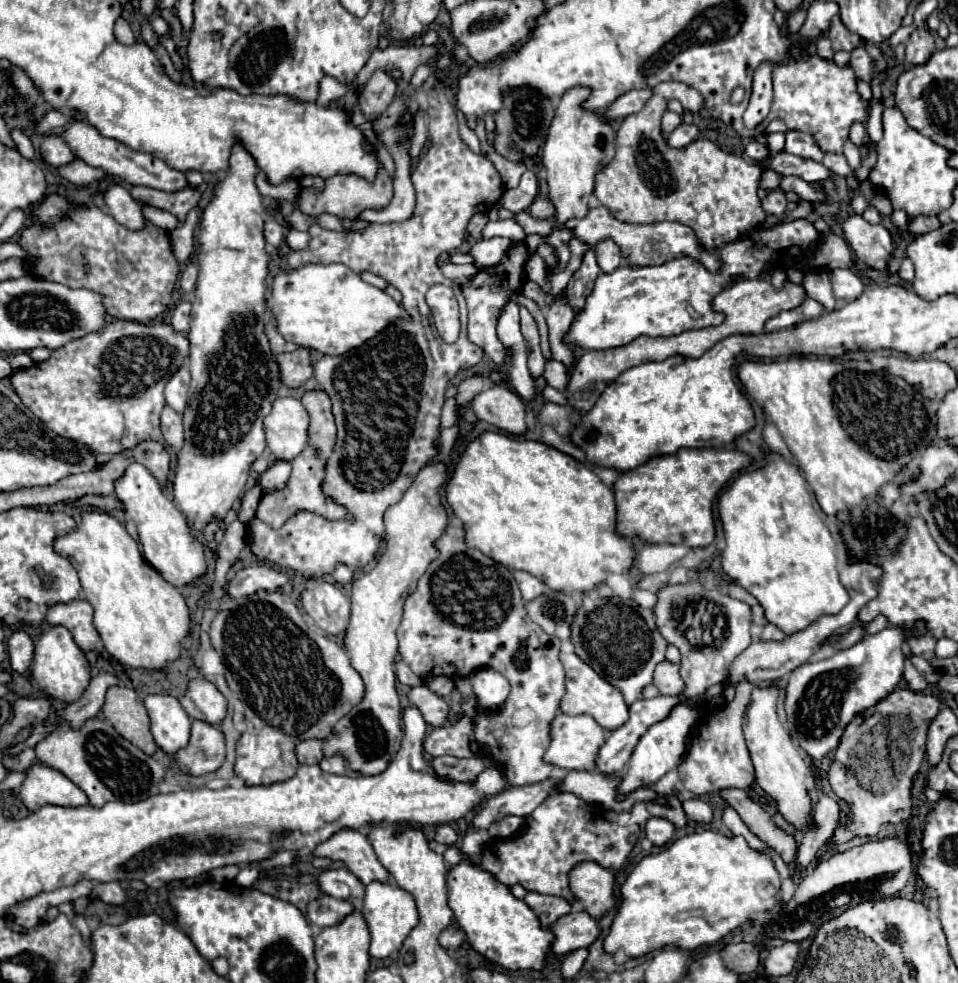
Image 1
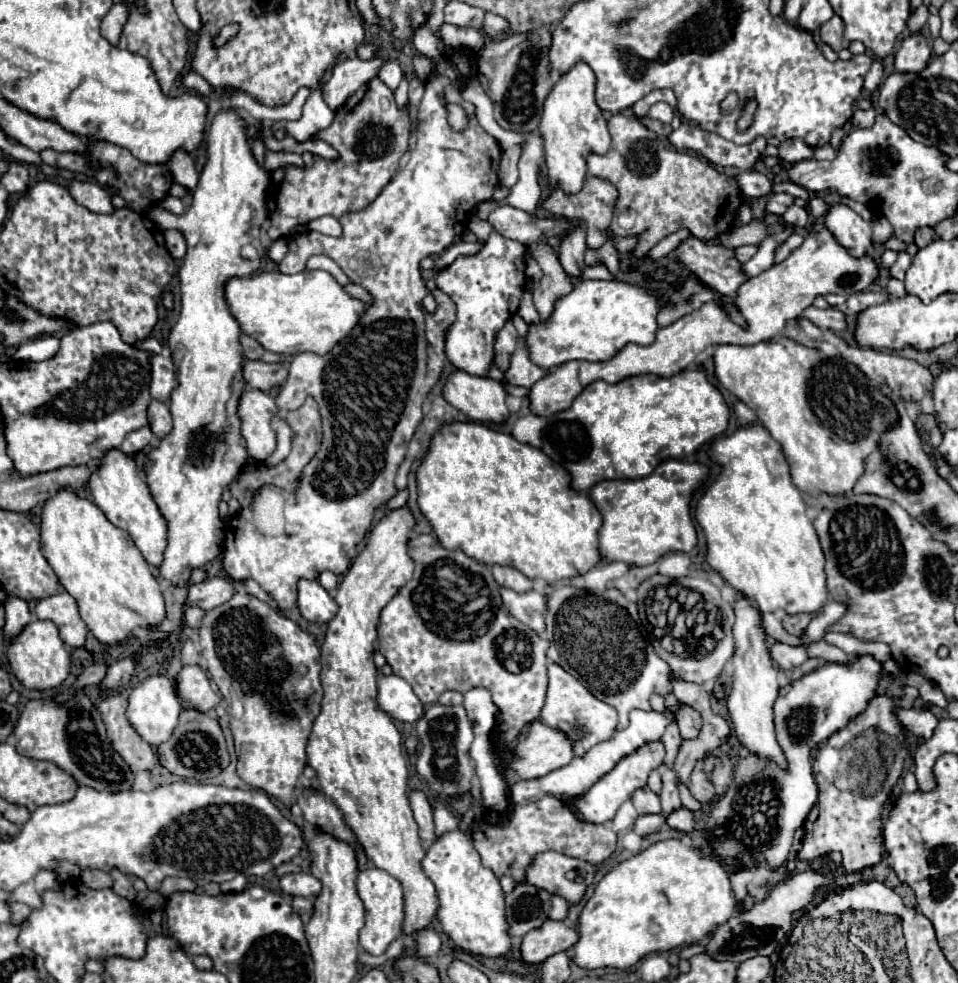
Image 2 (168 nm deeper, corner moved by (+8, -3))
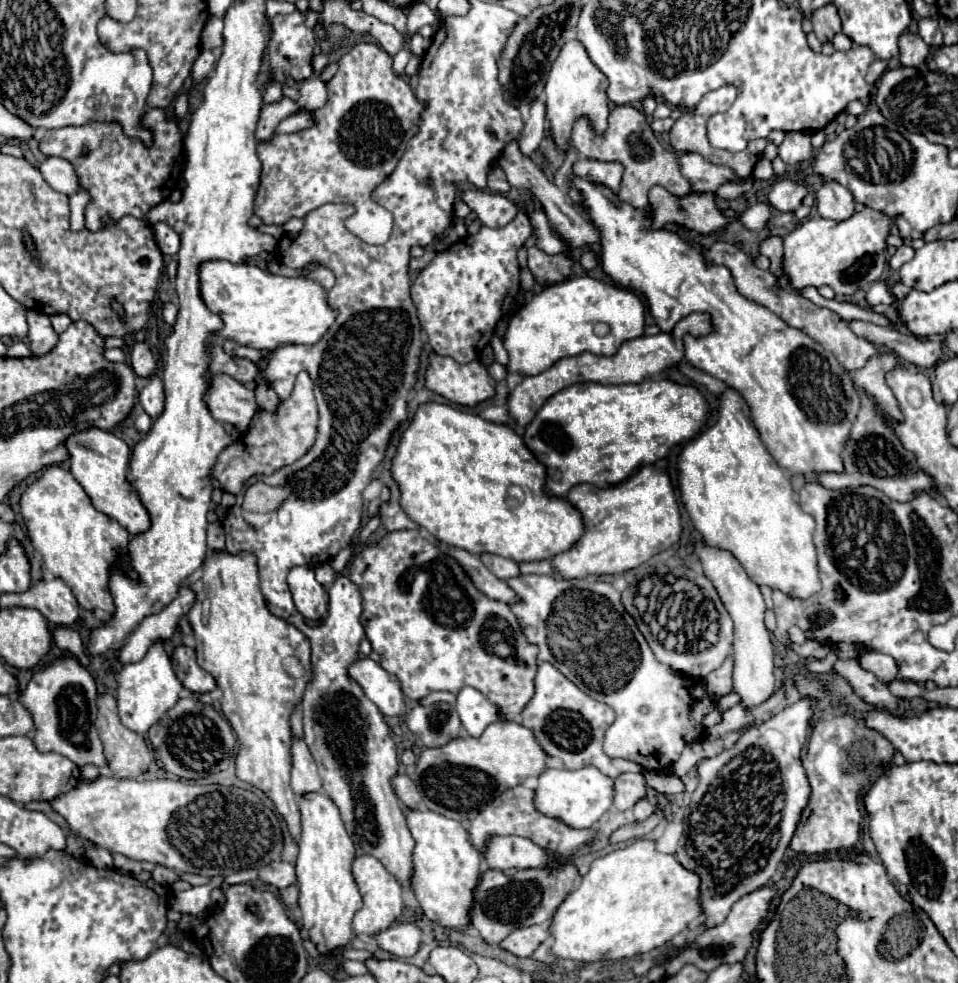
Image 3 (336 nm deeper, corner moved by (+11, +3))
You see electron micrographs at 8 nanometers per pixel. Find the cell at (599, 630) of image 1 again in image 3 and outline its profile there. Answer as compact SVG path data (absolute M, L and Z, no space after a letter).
M530 574L510 578L508 586L514 588L516 594L522 598L520 604L514 604L510 608L516 614L520 626L524 628L526 638L538 642L538 660L550 662L564 676L568 676L582 692L614 708L616 720L604 736L604 752L608 756L634 760L654 770L670 770L684 746L704 738L700 722L712 710L712 702L704 690L704 684L700 680L674 672L670 666L660 664L654 658L634 618L626 612L620 600L620 592L614 590L610 582L596 580L582 584L578 578L556 580L552 576Z

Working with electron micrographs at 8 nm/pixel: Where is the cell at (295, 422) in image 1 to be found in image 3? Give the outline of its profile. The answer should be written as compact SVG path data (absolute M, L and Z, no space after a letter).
M224 374L212 376L212 386L206 394L206 404L218 422L232 424L240 436L248 432L252 416L260 412L254 390Z

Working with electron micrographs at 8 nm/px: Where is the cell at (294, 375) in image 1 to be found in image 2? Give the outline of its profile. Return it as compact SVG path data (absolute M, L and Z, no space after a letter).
M243 362L243 380L249 388L267 392L269 388L277 388L287 378L285 364L267 364L267 362Z

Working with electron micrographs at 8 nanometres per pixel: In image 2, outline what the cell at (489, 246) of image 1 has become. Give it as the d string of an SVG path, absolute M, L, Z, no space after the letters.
M455 242L451 244L437 260L435 260L435 270L441 270L445 266L449 266L457 256L471 256L471 254L477 254L481 250L481 244L479 242Z

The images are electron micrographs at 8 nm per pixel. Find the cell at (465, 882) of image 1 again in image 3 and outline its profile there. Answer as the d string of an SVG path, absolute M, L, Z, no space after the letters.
M408 810L408 828L416 840L412 890L424 914L444 928L466 928L468 908L472 908L472 888L480 884L480 852L468 842L468 834L458 820L450 820L432 810Z

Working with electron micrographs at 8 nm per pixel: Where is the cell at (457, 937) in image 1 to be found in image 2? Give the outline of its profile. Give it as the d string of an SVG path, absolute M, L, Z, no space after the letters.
M425 928L425 930L419 930L415 934L415 946L417 946L417 956L419 958L431 958L431 956L435 956L439 952L441 938L439 938L439 934L435 930Z

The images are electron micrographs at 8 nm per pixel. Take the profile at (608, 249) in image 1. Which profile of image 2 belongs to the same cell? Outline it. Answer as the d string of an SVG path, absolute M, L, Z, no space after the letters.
M587 176L585 178L585 184L583 188L577 192L577 194L565 194L563 190L557 190L553 192L543 208L553 212L555 216L565 216L565 218L579 218L583 220L583 224L587 226L587 246L589 248L599 248L605 244L607 240L607 234L605 230L609 228L609 222L613 218L613 210L615 210L615 202L617 202L617 188L609 182L609 180L603 180L603 178L597 178L597 176Z

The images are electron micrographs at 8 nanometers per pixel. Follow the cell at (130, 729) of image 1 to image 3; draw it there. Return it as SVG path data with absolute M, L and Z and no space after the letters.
M102 694L98 698L98 720L96 720L96 728L100 734L100 740L104 744L104 754L108 758L108 768L112 772L112 776L116 778L136 778L138 774L146 772L150 762L154 760L154 752L150 750L146 738L138 732L132 732L130 728L126 728L120 722L118 716L118 708L116 708L116 698L112 694Z

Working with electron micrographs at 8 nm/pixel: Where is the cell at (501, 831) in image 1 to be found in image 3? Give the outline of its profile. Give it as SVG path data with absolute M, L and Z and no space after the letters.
M470 686L458 692L456 708L468 736L480 736L484 728L488 728L488 724L494 724L500 718L498 708L490 704L482 692Z

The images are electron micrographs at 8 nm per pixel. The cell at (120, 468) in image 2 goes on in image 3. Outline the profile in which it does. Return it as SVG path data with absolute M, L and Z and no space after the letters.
M90 428L84 432L76 432L66 440L70 452L70 472L80 482L80 486L90 496L92 504L114 518L120 526L124 526L132 536L146 532L152 522L144 504L136 496L132 484L128 484L128 464L130 464L130 448L112 432L104 432L98 428Z

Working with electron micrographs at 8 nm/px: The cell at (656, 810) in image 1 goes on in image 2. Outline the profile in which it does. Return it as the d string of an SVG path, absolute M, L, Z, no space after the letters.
M649 786L635 790L631 796L631 802L639 814L659 814L661 812L659 796L655 792L651 792Z

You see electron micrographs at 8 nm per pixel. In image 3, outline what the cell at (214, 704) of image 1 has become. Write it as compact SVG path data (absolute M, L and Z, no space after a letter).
M178 646L172 654L172 664L178 680L182 682L184 688L196 694L206 694L216 688L216 680L198 666L196 662L196 652L194 648L188 646Z

